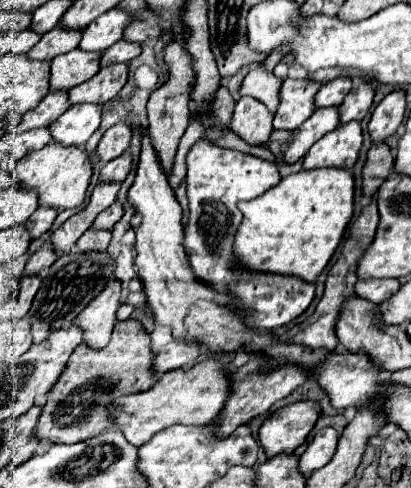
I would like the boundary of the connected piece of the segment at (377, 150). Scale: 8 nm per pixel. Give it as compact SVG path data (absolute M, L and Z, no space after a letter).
M381 142L373 144L367 154L367 164L363 168L363 194L371 196L379 190L379 186L393 174L395 156L393 150Z

